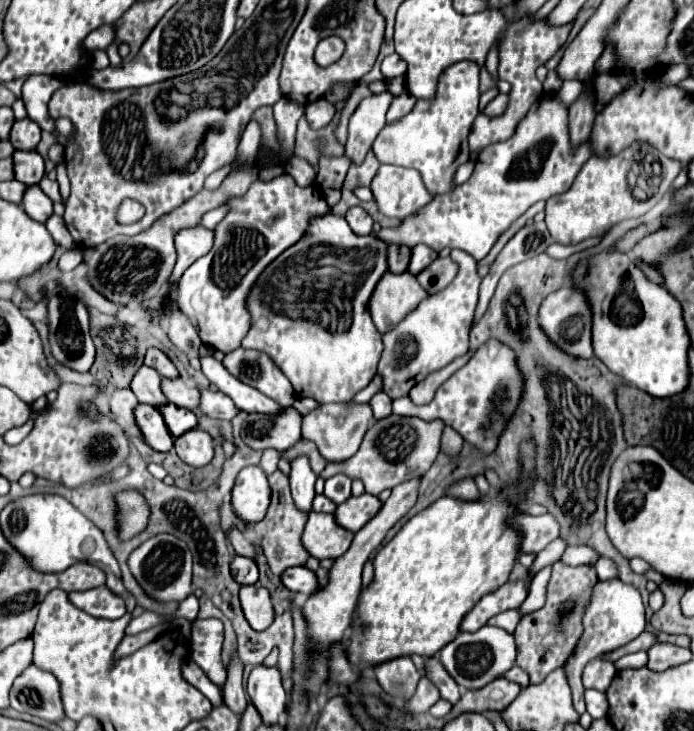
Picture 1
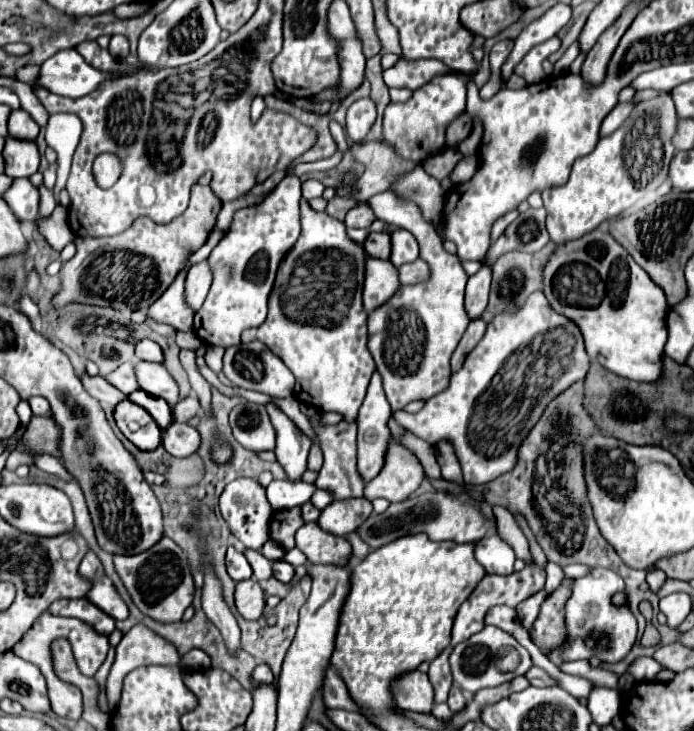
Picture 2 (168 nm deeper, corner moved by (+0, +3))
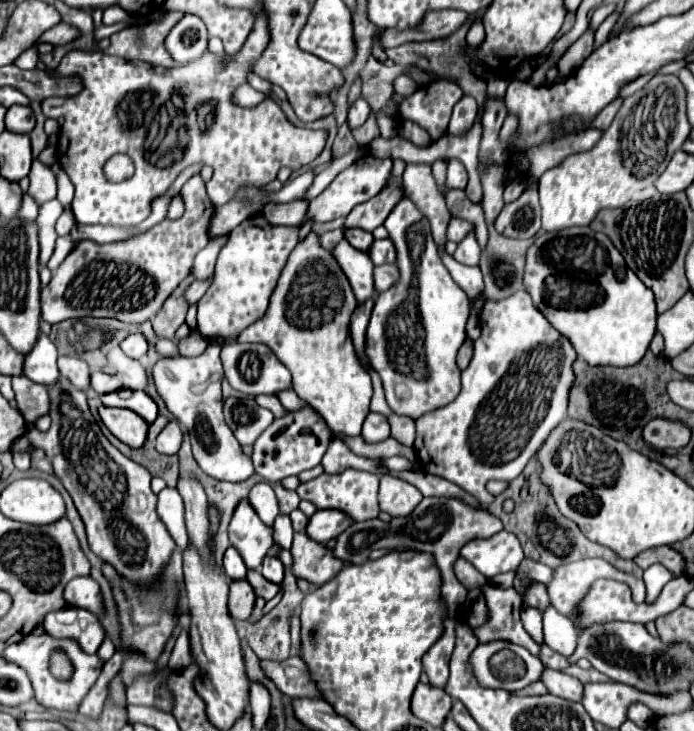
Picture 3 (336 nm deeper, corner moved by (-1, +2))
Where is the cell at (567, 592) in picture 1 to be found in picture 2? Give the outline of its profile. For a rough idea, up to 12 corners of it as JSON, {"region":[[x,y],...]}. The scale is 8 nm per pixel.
{"region":[[575,579],[543,601],[531,641],[543,651],[567,641],[565,603]]}

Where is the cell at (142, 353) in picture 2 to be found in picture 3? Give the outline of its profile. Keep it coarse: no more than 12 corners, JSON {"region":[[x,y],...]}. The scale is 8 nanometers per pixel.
{"region":[[130,334],[120,348],[130,358],[148,352],[144,334]]}

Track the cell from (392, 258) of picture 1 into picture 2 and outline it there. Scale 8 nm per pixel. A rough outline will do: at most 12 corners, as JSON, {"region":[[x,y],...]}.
{"region":[[369,233],[365,249],[371,257],[389,259],[391,235]]}

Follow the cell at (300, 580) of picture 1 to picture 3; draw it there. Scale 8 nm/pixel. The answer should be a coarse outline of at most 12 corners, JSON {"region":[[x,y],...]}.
{"region":[[266,556],[262,574],[266,580],[280,584],[284,566],[278,558]]}

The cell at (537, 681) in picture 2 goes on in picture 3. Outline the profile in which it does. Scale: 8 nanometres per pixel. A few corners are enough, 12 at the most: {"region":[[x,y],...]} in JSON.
{"region":[[546,670],[542,682],[550,694],[580,702],[584,684],[564,672]]}

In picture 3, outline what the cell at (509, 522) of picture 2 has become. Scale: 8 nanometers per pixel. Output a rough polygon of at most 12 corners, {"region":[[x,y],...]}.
{"region":[[544,584],[526,590],[526,604],[546,612],[550,602]]}

